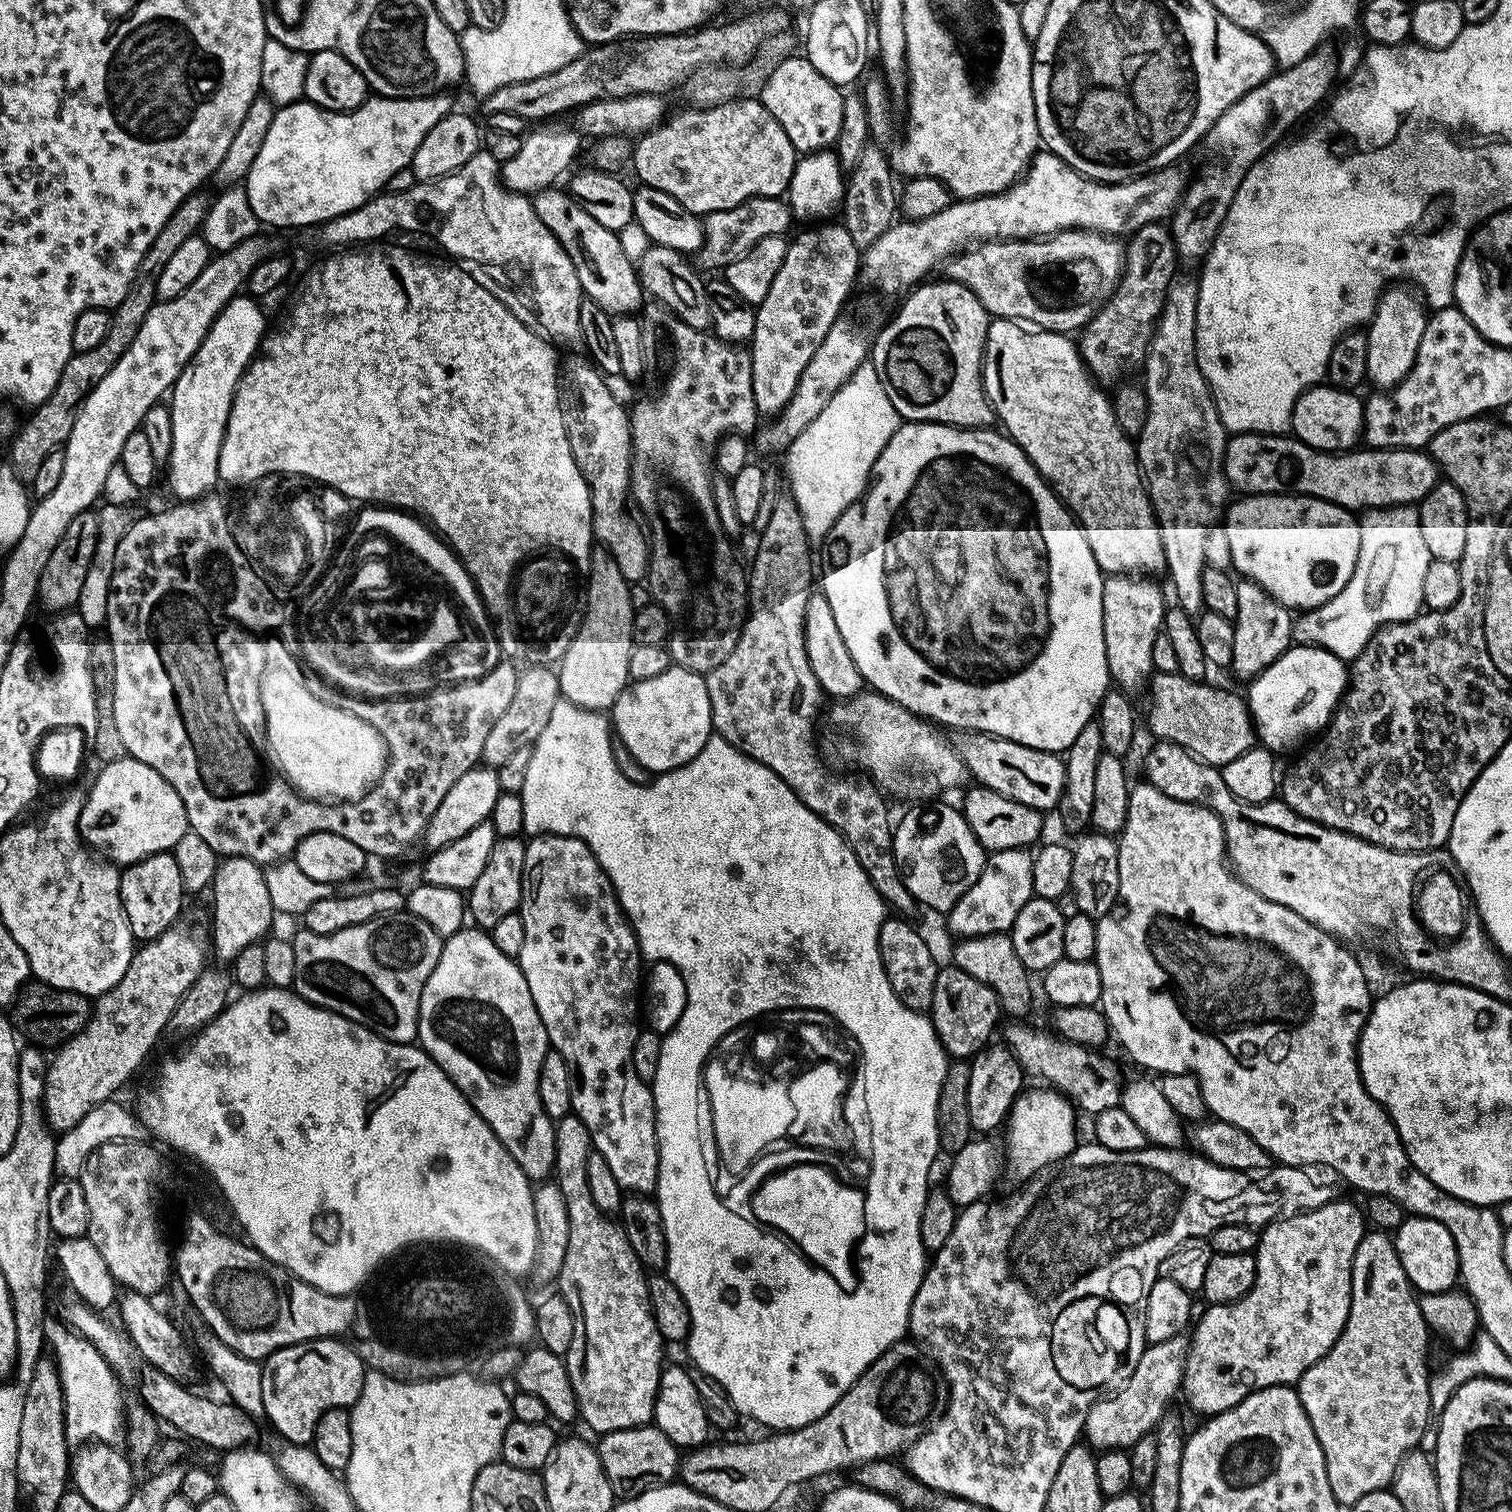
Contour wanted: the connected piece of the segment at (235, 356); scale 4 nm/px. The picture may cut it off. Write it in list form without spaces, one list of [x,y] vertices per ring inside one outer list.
[[[248,294],[233,296],[228,305],[214,318],[202,346],[182,370],[170,389],[172,410],[172,449],[168,455],[168,488],[180,502],[198,500],[218,484],[218,458],[232,409],[232,396],[244,372],[257,355],[260,341],[266,335],[264,312]]]

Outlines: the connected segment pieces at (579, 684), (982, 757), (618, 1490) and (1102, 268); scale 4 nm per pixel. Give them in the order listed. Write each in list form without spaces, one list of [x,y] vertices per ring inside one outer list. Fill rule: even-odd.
[[[596,550],[592,554],[592,566],[587,569],[588,576],[588,604],[584,608],[584,621],[574,638],[570,642],[570,650],[558,661],[558,675],[560,677],[560,695],[565,700],[574,702],[574,706],[582,706],[586,710],[604,712],[611,709],[612,703],[620,697],[622,690],[628,687],[628,667],[630,666],[630,650],[634,643],[632,635],[632,592],[629,581],[624,579],[622,570],[613,562],[607,551]]]
[[[960,730],[955,736],[956,753],[968,768],[969,777],[977,785],[994,790],[1006,798],[1014,798],[1014,802],[1022,802],[1022,806],[1037,808],[1043,813],[1047,813],[1048,808],[1055,809],[1059,805],[1066,774],[1064,761],[1057,753],[1022,746],[1013,740],[991,736],[985,732]]]
[[[655,1426],[627,1428],[603,1433],[600,1444],[595,1445],[602,1470],[612,1487],[613,1497],[620,1500],[632,1500],[651,1488],[673,1483],[680,1471],[681,1449],[676,1447],[662,1430]]]
[[[1069,230],[1067,232],[1056,232],[1052,236],[1033,238],[1030,240],[990,240],[980,242],[975,246],[969,247],[967,250],[957,252],[955,256],[951,257],[951,259],[943,265],[942,271],[944,271],[943,275],[947,277],[947,279],[966,286],[966,290],[970,290],[974,294],[974,298],[978,298],[978,302],[982,302],[982,306],[993,317],[1015,320],[1017,322],[1029,320],[1029,322],[1032,323],[1029,325],[1035,326],[1040,330],[1072,334],[1072,331],[1075,333],[1077,330],[1083,329],[1084,325],[1092,319],[1094,313],[1116,293],[1116,288],[1120,284],[1120,275],[1124,272],[1124,250],[1125,245],[1115,236],[1104,236],[1101,232]]]

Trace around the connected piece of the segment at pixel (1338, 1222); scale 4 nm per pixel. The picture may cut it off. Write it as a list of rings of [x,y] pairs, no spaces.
[[[1343,1198],[1318,1210],[1285,1216],[1267,1225],[1259,1233],[1254,1253],[1256,1277],[1252,1289],[1241,1300],[1208,1304],[1191,1329],[1188,1356],[1184,1360],[1182,1400],[1184,1396],[1194,1411],[1201,1412],[1201,1417],[1211,1418],[1238,1406],[1251,1392],[1295,1385],[1306,1369],[1332,1349],[1338,1334],[1342,1334],[1352,1297],[1354,1250],[1358,1250],[1365,1231],[1366,1217],[1361,1205]]]

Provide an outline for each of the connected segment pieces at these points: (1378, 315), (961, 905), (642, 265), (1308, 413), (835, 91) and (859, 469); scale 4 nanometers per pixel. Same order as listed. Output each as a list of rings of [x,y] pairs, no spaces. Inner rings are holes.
[[[1389,286],[1380,293],[1380,301],[1370,323],[1367,325],[1368,345],[1366,346],[1367,383],[1376,390],[1397,388],[1410,374],[1418,358],[1418,346],[1422,346],[1422,334],[1430,312],[1421,293],[1412,286]]]
[[[1015,848],[993,852],[985,859],[978,882],[974,882],[974,886],[970,886],[970,890],[966,890],[966,894],[962,894],[962,898],[958,898],[958,902],[946,914],[948,928],[956,938],[985,936],[1012,929],[1014,918],[1018,918],[1018,910],[1033,899],[1032,858],[1033,853],[1029,849]]]
[[[652,244],[648,247],[640,260],[635,265],[636,274],[640,278],[640,287],[655,303],[665,304],[666,307],[674,313],[678,318],[682,318],[682,322],[686,322],[686,326],[694,326],[694,330],[699,332],[711,329],[712,319],[710,318],[710,298],[708,297],[708,286],[705,277],[700,277],[701,273],[694,267],[685,253],[678,250],[670,250],[670,246],[662,246],[661,244]]]
[[[1313,386],[1306,389],[1292,411],[1290,428],[1296,439],[1306,442],[1311,448],[1316,448],[1320,452],[1347,452],[1355,449],[1361,443],[1364,430],[1364,400],[1356,395],[1355,391],[1347,392],[1331,386]]]
[[[788,54],[775,69],[769,71],[758,92],[761,104],[770,110],[770,114],[786,130],[786,138],[796,147],[797,153],[823,152],[835,145],[842,130],[842,114],[845,93],[830,78],[822,78],[818,70],[809,62],[807,55]]]
[[[865,362],[850,374],[850,378],[830,398],[826,410],[794,438],[786,453],[788,459],[788,476],[786,472],[786,484],[790,487],[790,495],[802,514],[802,522],[806,526],[806,534],[809,541],[823,541],[828,531],[838,522],[840,515],[852,504],[857,503],[863,497],[872,475],[874,462],[882,454],[882,450],[890,442],[890,438],[901,426],[898,410],[894,410],[894,402],[886,398],[886,390],[882,390],[882,381],[878,379],[878,370],[874,370],[871,362]]]

